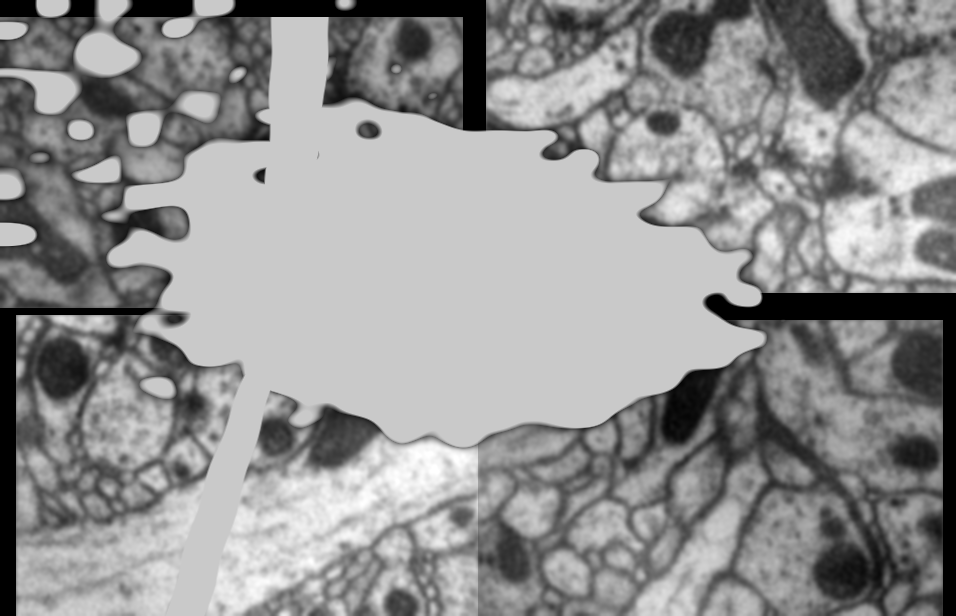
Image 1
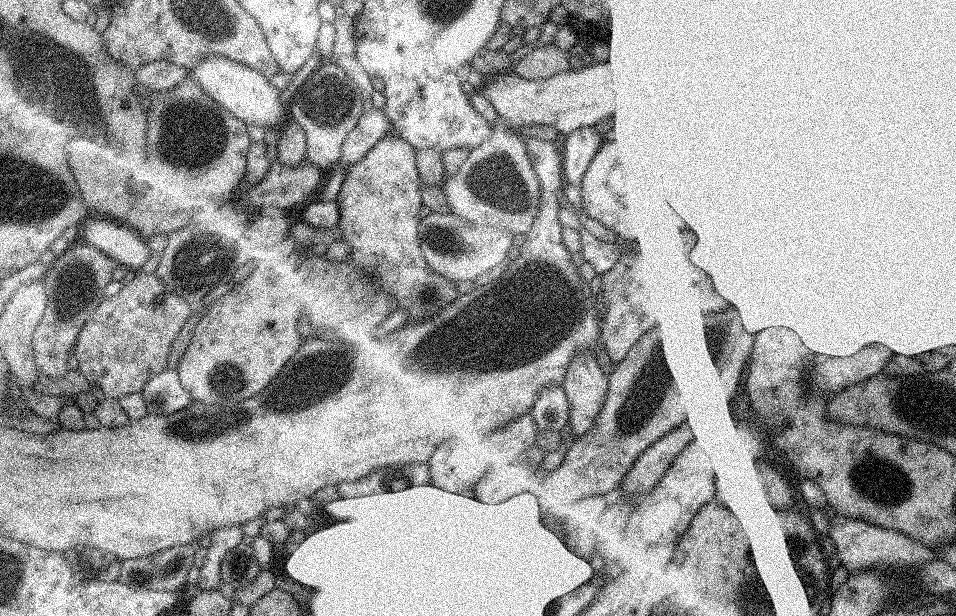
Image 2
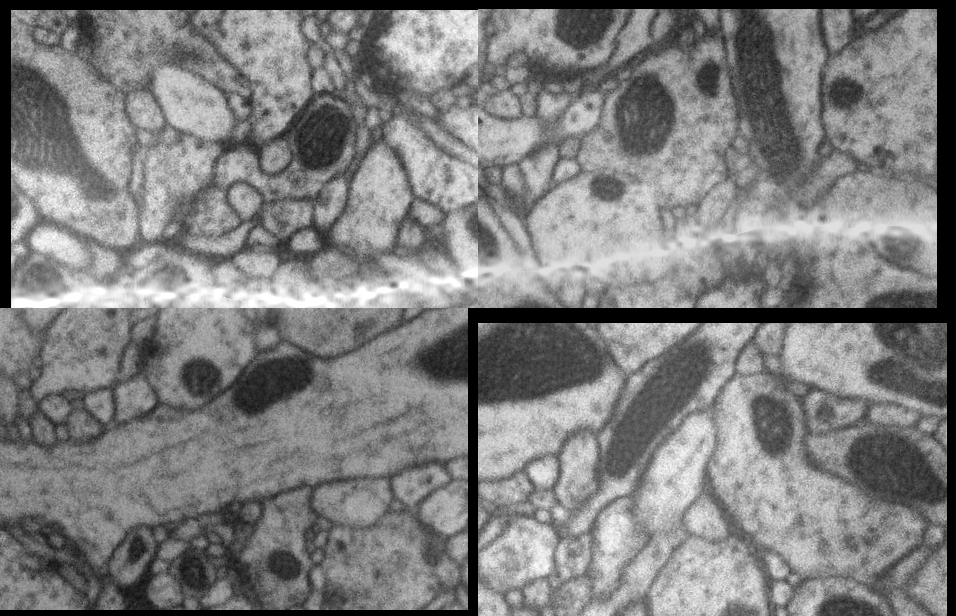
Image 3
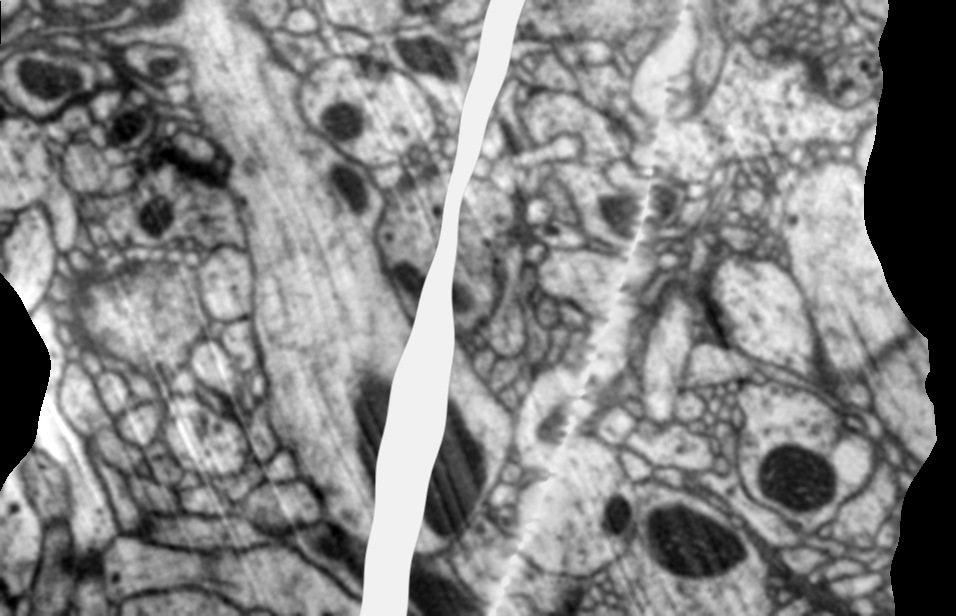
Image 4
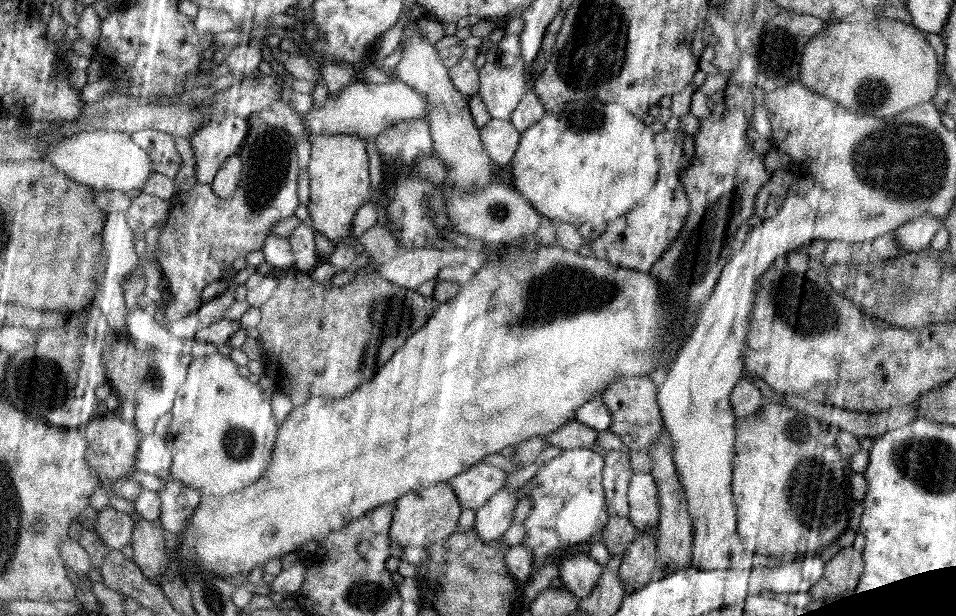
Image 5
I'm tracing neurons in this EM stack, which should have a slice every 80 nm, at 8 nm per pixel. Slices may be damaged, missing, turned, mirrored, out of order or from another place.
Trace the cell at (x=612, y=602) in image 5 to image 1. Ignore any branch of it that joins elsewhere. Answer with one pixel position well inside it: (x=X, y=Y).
(x=615, y=589)

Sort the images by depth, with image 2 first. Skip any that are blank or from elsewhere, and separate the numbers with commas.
2, 1, 3, 4, 5

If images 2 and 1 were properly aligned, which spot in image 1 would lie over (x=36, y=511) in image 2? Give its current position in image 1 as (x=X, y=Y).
(x=72, y=602)

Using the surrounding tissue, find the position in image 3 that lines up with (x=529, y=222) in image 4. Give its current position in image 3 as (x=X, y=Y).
(x=313, y=244)

